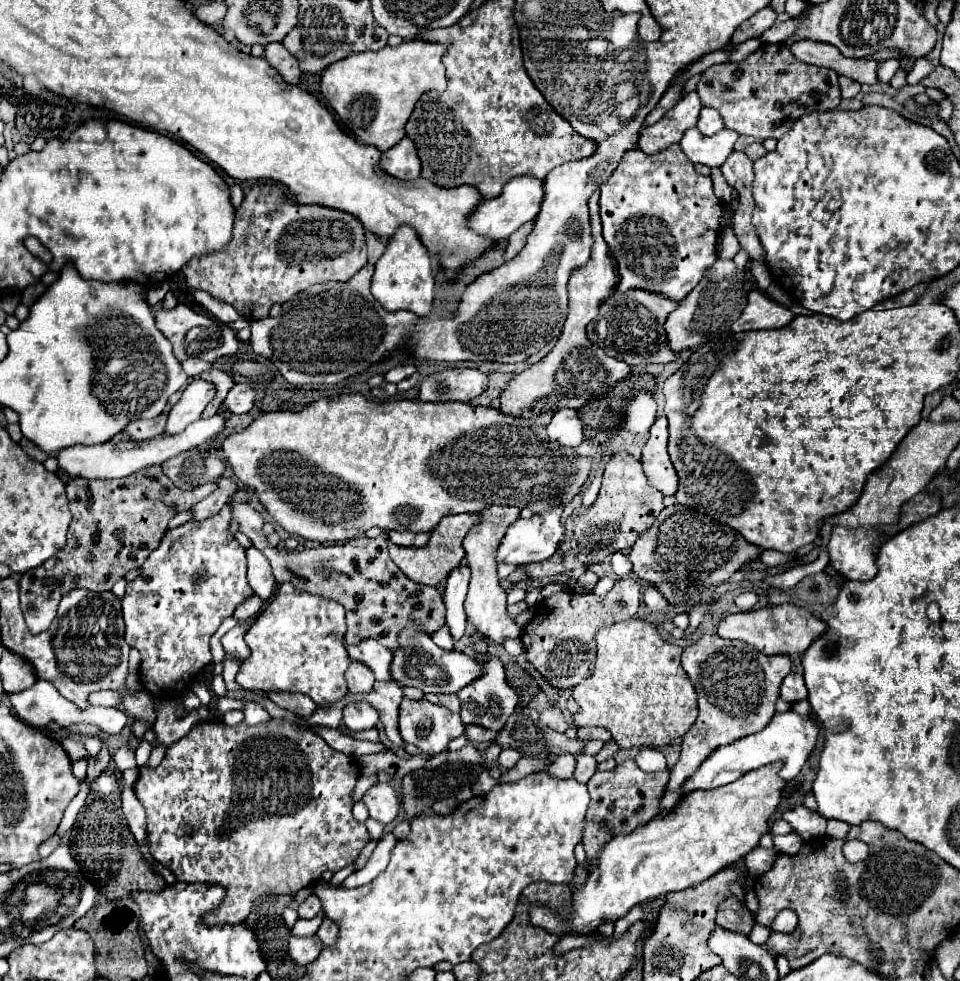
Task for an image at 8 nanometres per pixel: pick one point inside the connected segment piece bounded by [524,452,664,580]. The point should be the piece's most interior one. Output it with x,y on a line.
626,505

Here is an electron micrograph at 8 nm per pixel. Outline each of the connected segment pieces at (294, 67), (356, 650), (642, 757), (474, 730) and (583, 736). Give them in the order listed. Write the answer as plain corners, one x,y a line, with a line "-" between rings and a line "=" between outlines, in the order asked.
280,42
268,44
264,58
280,72
280,76
282,76
288,84
298,84
298,80
300,80
298,60
296,60
=
366,638
364,642
358,642
356,646
346,646
350,660
364,662
376,676
376,680
390,680
388,666
392,662
392,652
380,644
374,642
374,638
=
640,748
640,752
636,754
636,764
644,772
660,772
668,768
666,758
658,748
=
466,726
466,738
472,742
492,742
496,738
496,732
484,730
482,726
=
578,728
578,738
580,740
602,740
602,742
610,742
612,736
608,734
608,730
604,728

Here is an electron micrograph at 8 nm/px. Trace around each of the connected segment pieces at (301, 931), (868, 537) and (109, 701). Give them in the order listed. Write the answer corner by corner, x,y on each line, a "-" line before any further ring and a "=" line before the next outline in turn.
316,916
312,920
298,920
292,928
292,936
312,936
318,930
320,922
322,922
322,916
=
836,526
830,538
830,564
836,572
844,574
848,580
872,580
876,576
876,556
872,554
872,544
880,536
872,530
850,530
=
92,692
88,696
90,706
118,706
120,698
114,692

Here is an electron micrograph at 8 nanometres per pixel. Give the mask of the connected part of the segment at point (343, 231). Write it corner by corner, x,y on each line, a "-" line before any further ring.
256,184
246,194
242,206
236,210
234,238
224,252
192,258
184,268
184,276
190,288
204,290
214,298
232,304
244,318
258,320
266,318
272,304
284,304
294,298
300,290
322,282
344,282
350,280
366,264
366,242
362,224
348,212
324,208
324,206
304,206
292,202
284,190
276,184

